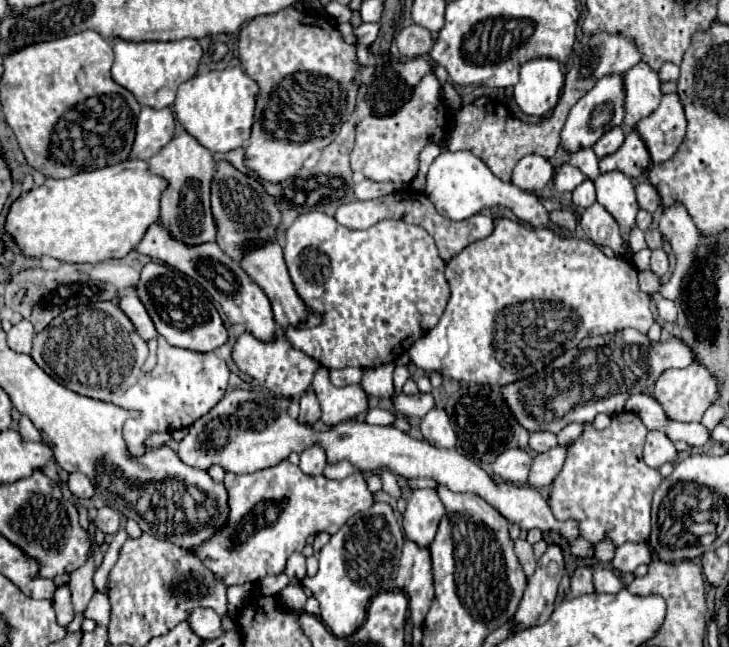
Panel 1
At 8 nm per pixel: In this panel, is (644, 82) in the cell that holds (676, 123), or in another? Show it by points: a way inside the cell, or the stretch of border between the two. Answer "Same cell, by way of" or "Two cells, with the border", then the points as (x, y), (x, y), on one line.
Two cells, with the border (633, 129), (641, 119), (649, 116), (658, 108), (663, 95)

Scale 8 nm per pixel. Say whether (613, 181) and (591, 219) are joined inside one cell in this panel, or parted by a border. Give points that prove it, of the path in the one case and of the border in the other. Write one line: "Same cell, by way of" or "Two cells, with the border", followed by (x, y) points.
Two cells, with the border (597, 201), (616, 219), (625, 245)

